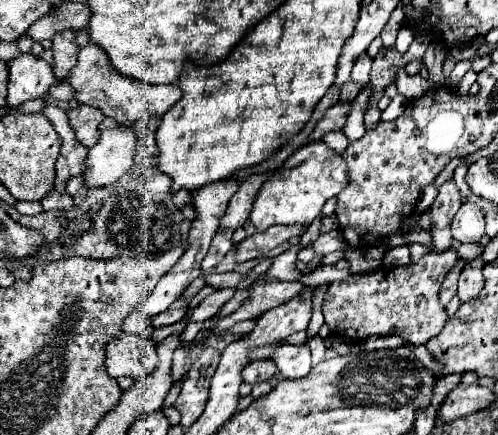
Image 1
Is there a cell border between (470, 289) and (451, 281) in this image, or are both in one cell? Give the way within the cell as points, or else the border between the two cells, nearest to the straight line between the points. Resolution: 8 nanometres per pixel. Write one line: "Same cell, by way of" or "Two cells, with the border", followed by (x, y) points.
Two cells, with the border (457, 295), (458, 281), (461, 272), (467, 265), (467, 262)

